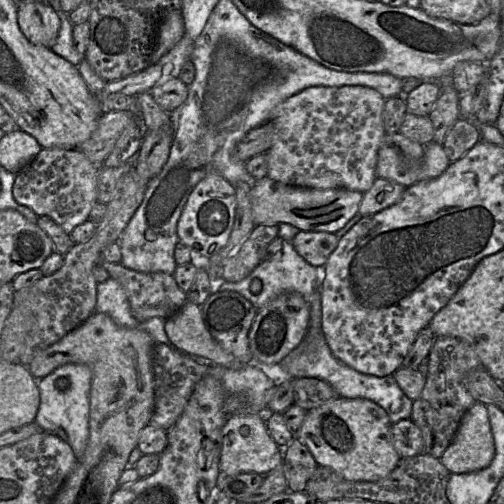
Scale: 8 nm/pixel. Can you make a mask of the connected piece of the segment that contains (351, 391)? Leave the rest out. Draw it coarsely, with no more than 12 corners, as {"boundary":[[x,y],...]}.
{"boundary":[[322,325],[278,365],[291,378],[319,378],[340,397],[364,398],[393,424],[414,401],[394,376],[363,374],[340,362]]}

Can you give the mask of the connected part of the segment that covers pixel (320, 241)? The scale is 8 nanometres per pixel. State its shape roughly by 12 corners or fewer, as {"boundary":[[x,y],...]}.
{"boundary":[[299,231],[297,253],[323,267],[338,243],[335,233]]}

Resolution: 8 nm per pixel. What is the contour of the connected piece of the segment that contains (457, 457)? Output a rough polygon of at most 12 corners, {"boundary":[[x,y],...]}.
{"boundary":[[487,405],[463,416],[440,460],[451,474],[488,467],[495,444]]}

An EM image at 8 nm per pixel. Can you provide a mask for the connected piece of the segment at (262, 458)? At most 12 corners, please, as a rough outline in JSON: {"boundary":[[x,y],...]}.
{"boundary":[[262,414],[228,417],[221,474],[283,466]]}

